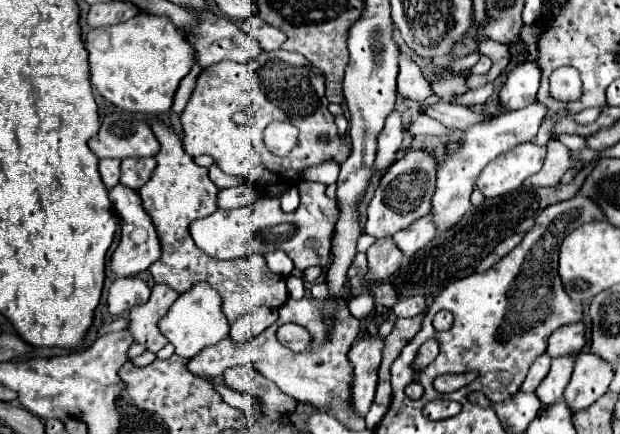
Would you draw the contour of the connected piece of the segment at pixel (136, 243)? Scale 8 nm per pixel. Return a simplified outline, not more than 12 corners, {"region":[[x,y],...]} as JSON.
{"region":[[117,184],[109,200],[121,240],[115,278],[137,276],[159,256],[151,218],[135,190]]}

